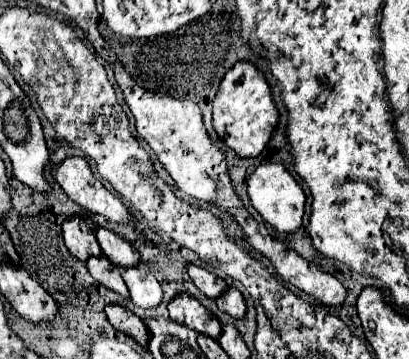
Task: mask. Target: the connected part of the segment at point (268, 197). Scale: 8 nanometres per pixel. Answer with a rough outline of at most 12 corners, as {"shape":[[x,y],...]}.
{"shape":[[282,163],[248,181],[254,209],[278,231],[302,225],[306,195]]}

